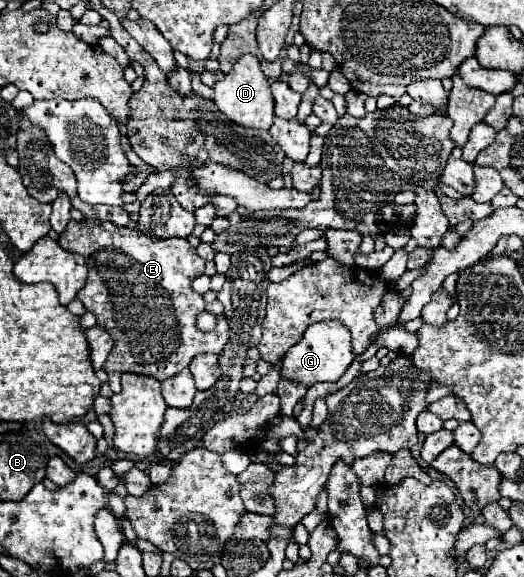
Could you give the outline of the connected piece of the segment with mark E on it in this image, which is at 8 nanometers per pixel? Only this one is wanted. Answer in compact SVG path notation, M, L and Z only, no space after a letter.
M70 220L66 230L60 234L58 242L64 250L82 254L86 258L88 282L78 292L78 298L82 300L86 310L96 314L98 324L102 324L114 340L114 348L108 360L104 362L104 370L110 376L108 384L112 392L118 392L118 378L124 372L152 376L162 382L178 374L182 362L186 362L184 366L188 366L196 354L222 352L224 344L228 342L226 320L218 320L216 328L208 334L196 328L196 316L204 310L206 300L202 294L194 292L190 284L196 276L204 274L204 260L196 254L194 246L186 238L168 238L168 240L152 242L144 232L128 226L116 226L112 222L102 222L102 220L84 220L84 222Z

